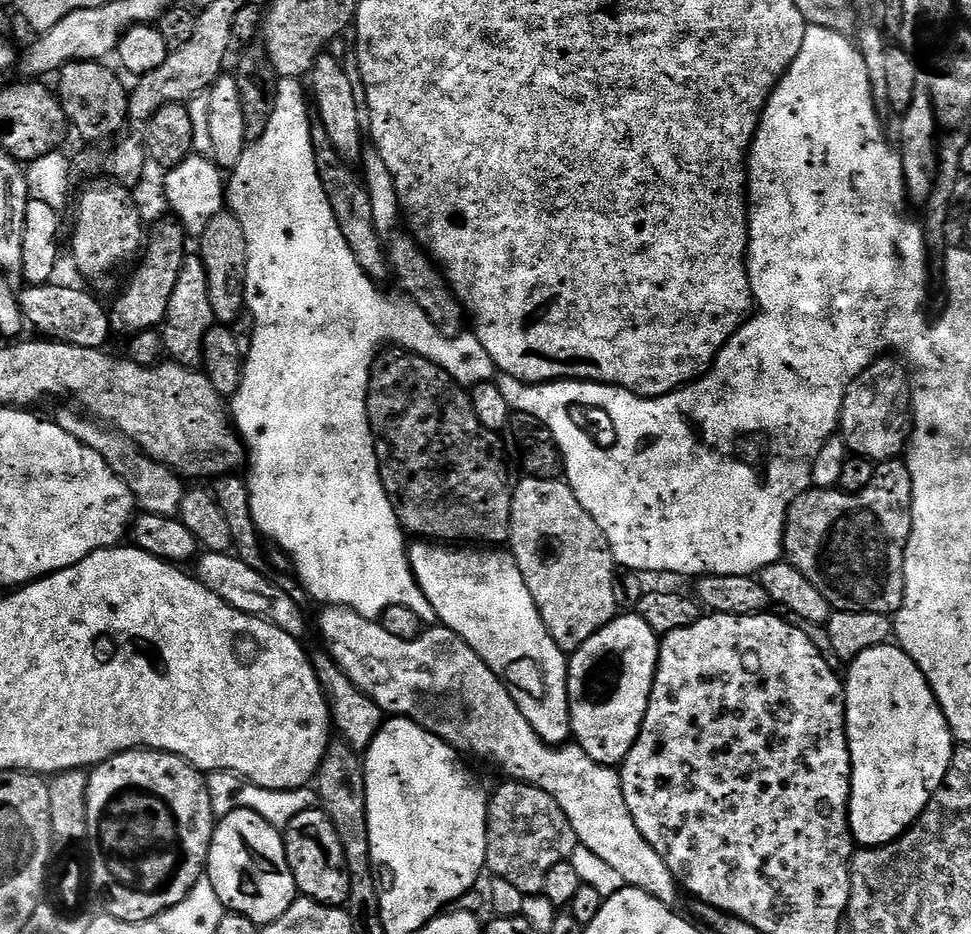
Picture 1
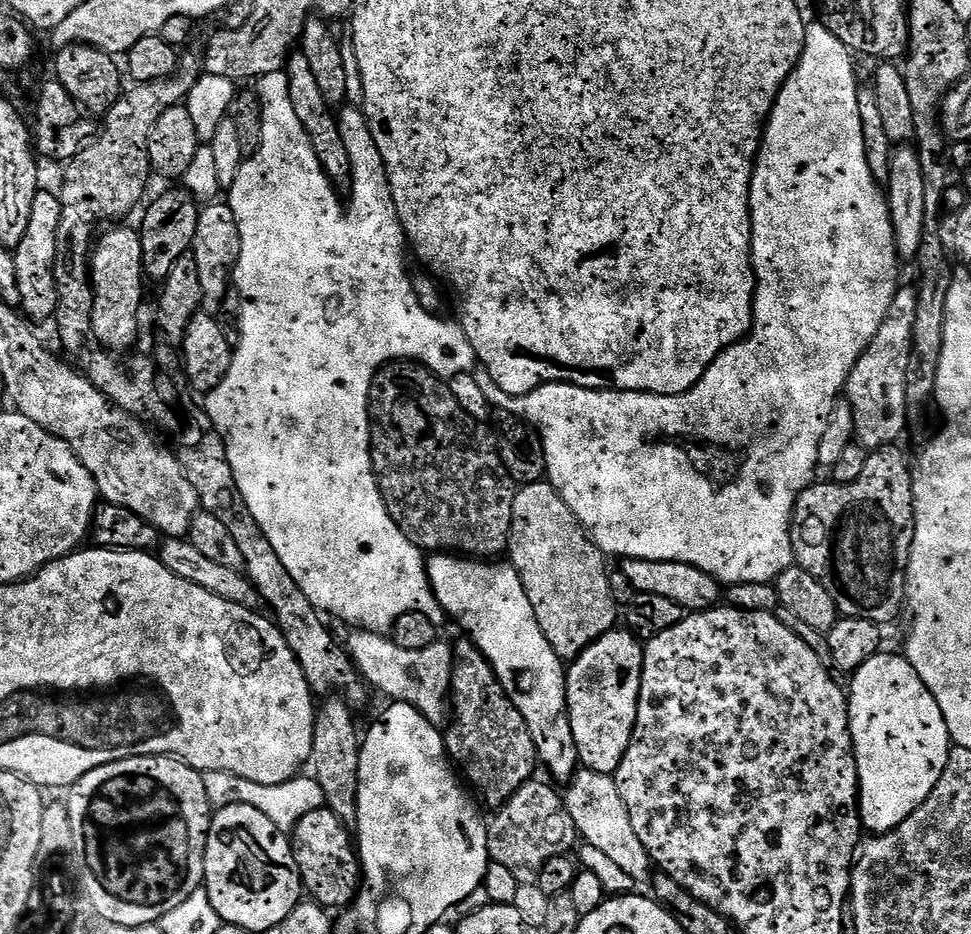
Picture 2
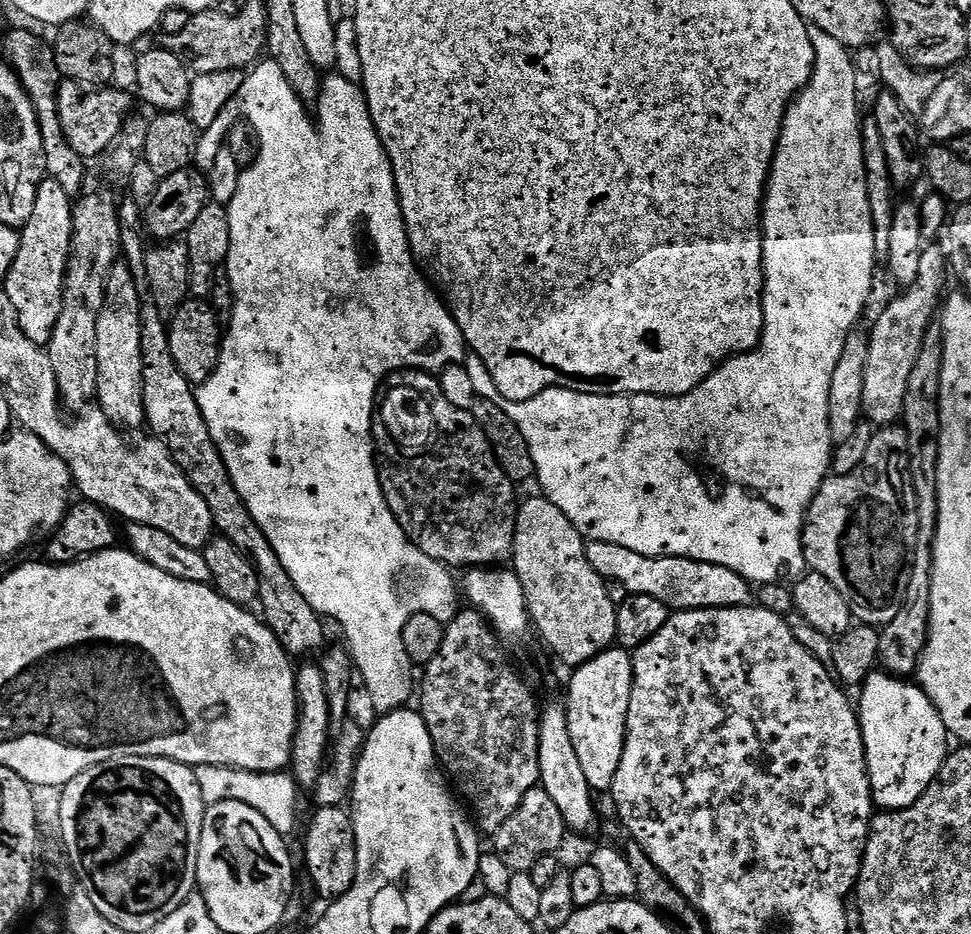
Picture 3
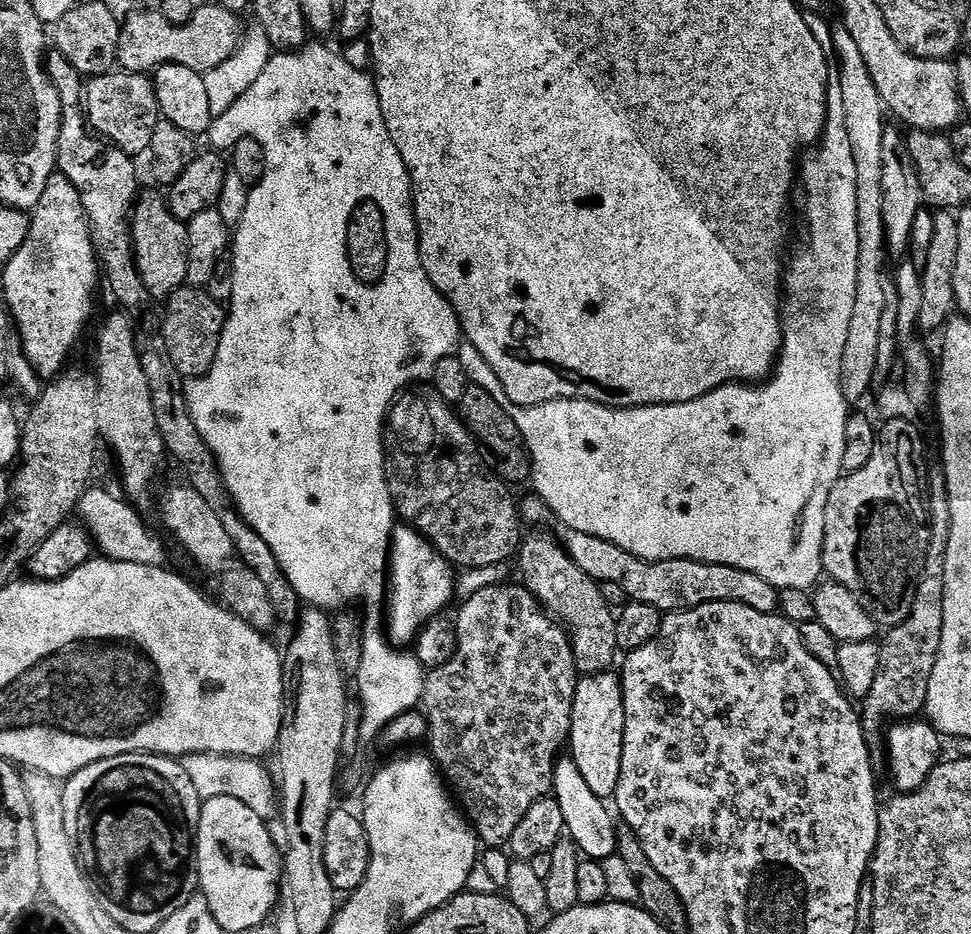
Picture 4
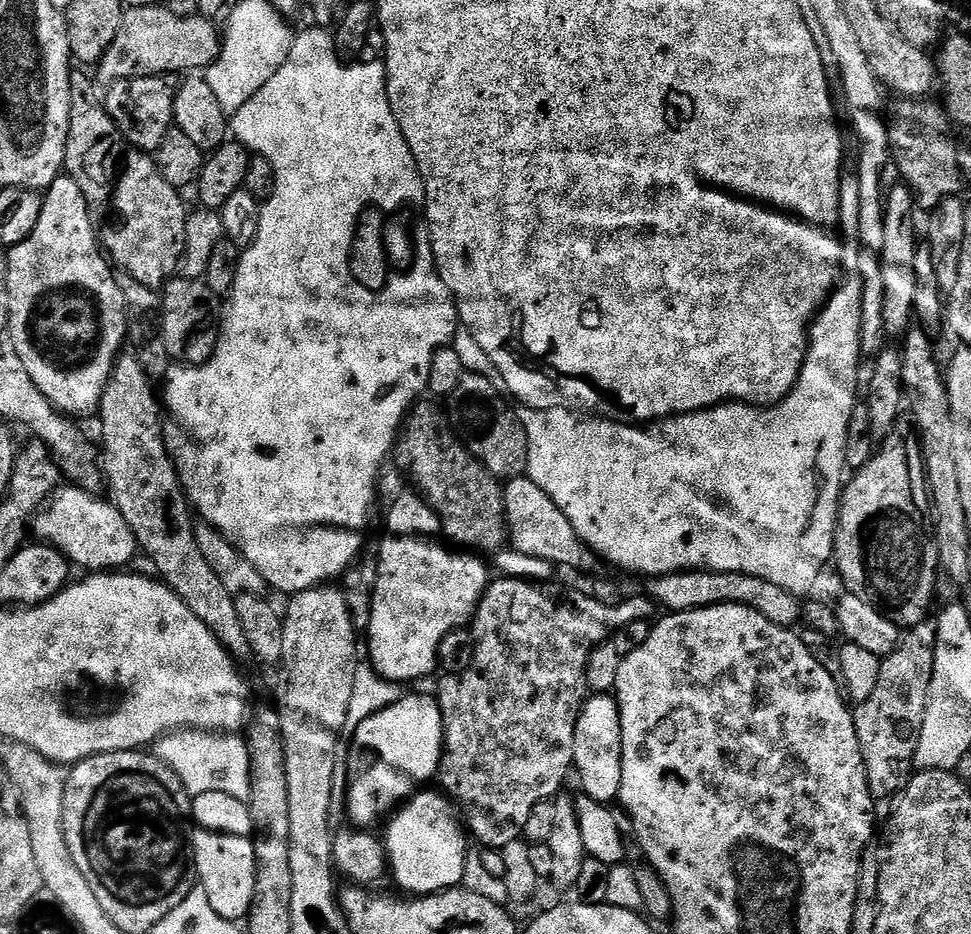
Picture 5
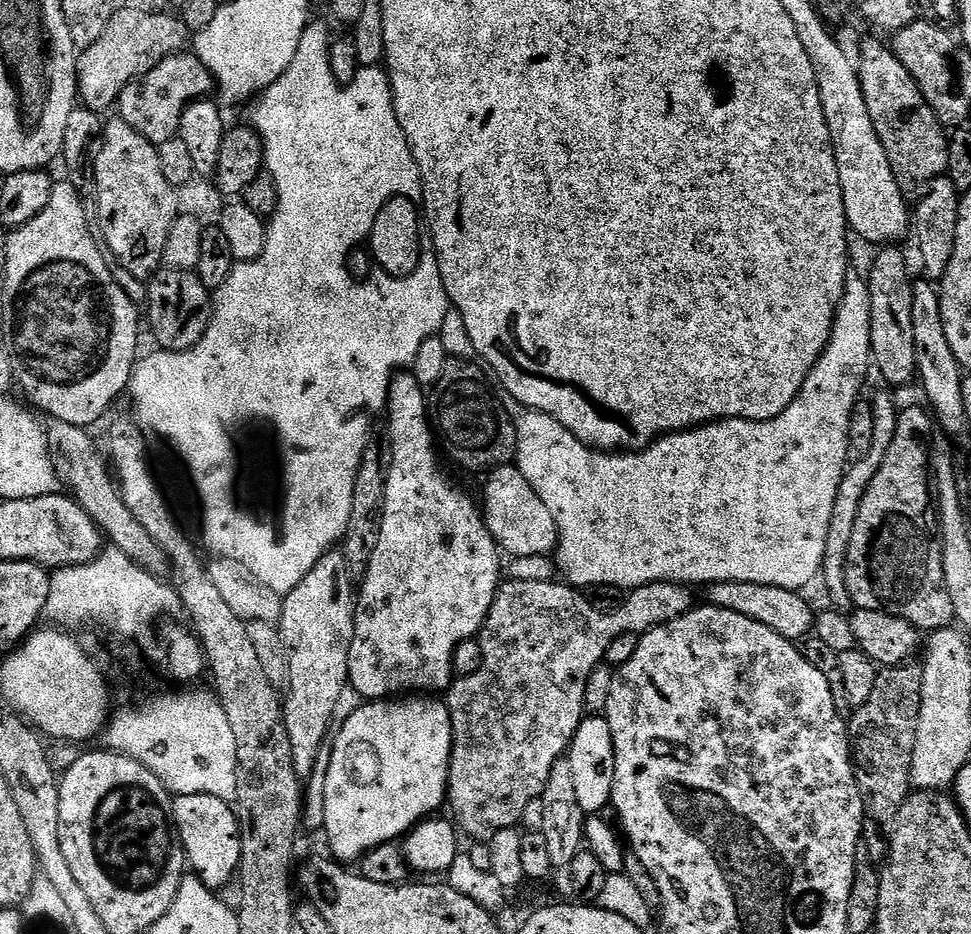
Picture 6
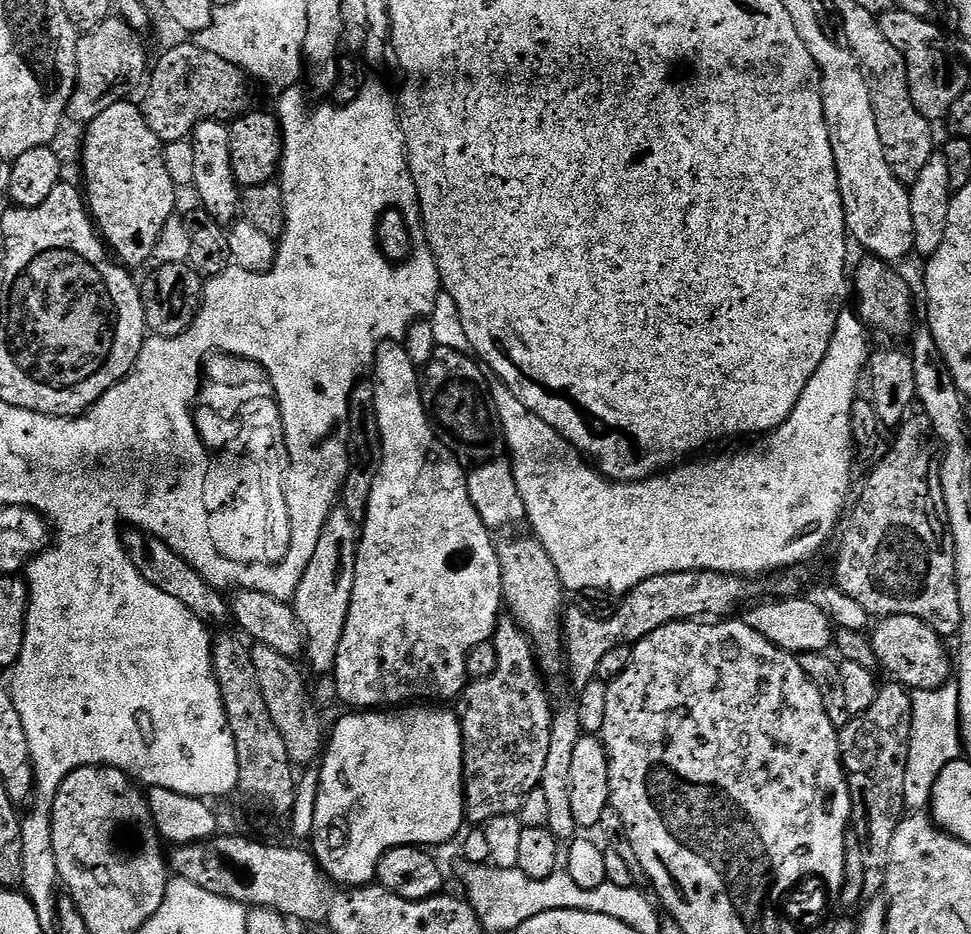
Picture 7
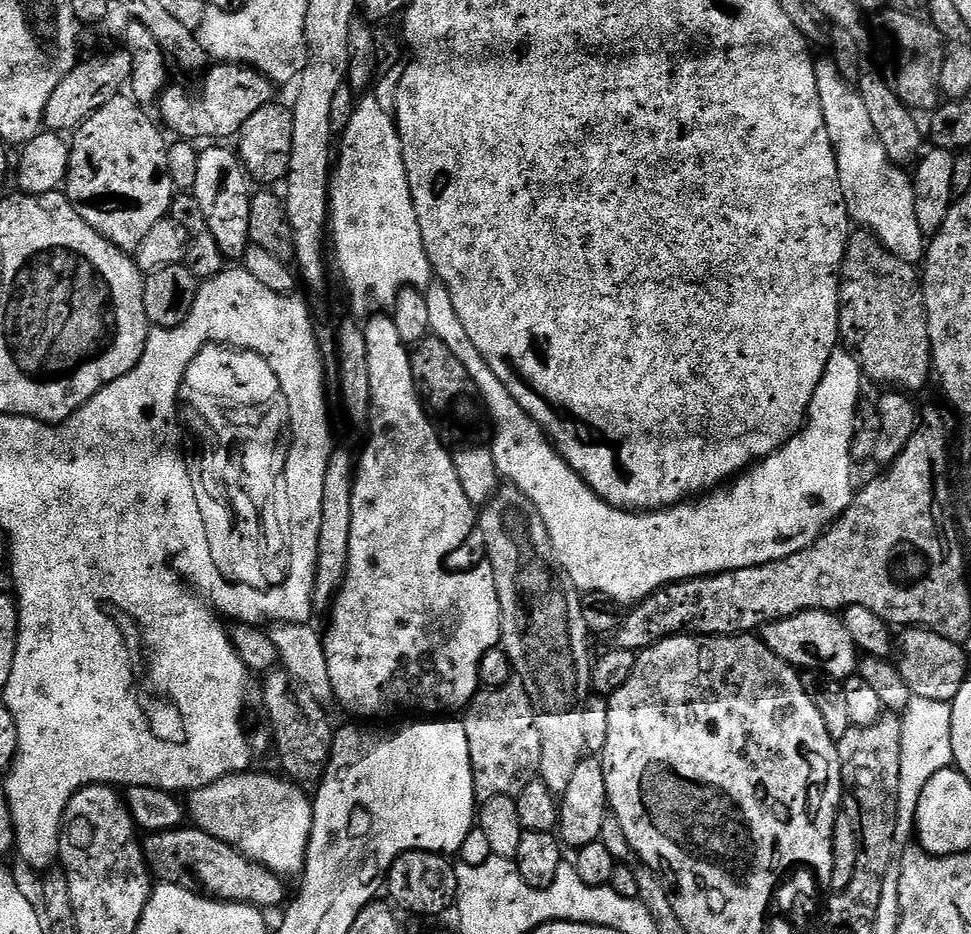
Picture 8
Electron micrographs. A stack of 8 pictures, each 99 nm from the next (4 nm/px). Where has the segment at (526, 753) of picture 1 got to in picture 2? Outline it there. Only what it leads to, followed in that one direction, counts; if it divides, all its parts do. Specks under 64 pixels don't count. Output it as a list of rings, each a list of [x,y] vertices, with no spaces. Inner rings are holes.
[[[356,630],[352,634],[346,640],[348,654],[357,672],[375,691],[377,688],[382,695],[389,696],[389,701],[414,706],[431,724],[440,726],[449,719],[454,663],[451,643],[437,642],[426,646],[426,650],[402,650],[402,646],[379,632]],[[580,770],[572,777],[567,788],[568,792],[563,793],[564,804],[568,807],[579,839],[602,850],[602,854],[606,854],[621,870],[630,874],[633,882],[647,881],[654,865],[642,842],[638,842],[634,826],[630,826],[630,814],[626,814],[626,802],[622,802],[622,794],[618,794],[615,779],[597,772]]]

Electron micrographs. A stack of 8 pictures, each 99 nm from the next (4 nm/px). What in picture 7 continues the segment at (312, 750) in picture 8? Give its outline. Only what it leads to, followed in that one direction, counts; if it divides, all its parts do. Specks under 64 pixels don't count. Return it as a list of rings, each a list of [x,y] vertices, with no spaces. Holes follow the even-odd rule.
[[[253,643],[250,648],[254,670],[266,698],[267,709],[278,726],[293,765],[308,766],[313,763],[310,758],[312,743],[325,737],[325,729],[317,725],[317,709],[312,709],[312,700],[308,697],[308,684],[300,673],[297,661],[291,656],[283,656],[270,645]]]

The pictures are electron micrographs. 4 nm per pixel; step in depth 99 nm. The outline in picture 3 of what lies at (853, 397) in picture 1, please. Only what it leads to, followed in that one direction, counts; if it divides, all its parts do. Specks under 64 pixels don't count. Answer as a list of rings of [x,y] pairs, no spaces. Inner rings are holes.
[[[929,243],[922,254],[918,278],[914,278],[909,288],[903,289],[902,296],[894,297],[877,318],[868,336],[866,386],[862,388],[862,416],[869,425],[892,426],[903,417],[910,373],[914,371],[918,350],[922,350],[922,338],[926,338],[928,327],[941,311],[948,280],[950,284],[950,261],[945,249]]]

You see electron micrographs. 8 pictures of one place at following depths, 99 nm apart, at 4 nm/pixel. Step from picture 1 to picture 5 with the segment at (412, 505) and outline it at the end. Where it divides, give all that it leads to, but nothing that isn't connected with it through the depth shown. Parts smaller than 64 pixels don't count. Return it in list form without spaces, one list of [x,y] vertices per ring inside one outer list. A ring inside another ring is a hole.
[[[424,403],[411,405],[402,421],[394,444],[396,464],[412,479],[416,487],[413,489],[435,512],[439,531],[444,531],[456,543],[453,545],[480,554],[495,554],[508,540],[501,481],[471,456],[464,441],[452,431],[445,413]]]

